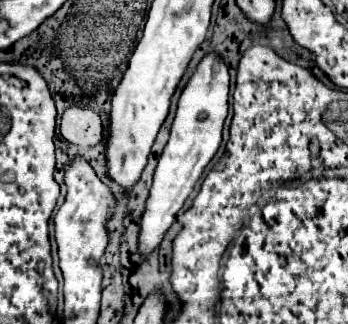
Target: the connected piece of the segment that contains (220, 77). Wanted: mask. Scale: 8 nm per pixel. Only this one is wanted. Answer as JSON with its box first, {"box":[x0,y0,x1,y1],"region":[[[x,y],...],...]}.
{"box":[138,52,230,260],"region":[[[212,52],[204,56],[190,82],[182,90],[182,96],[178,100],[178,112],[170,130],[170,140],[158,160],[154,184],[150,188],[150,196],[146,200],[146,208],[140,220],[138,250],[144,260],[160,246],[178,210],[194,190],[194,184],[198,182],[206,164],[212,160],[222,142],[222,126],[228,116],[228,82],[230,80],[226,64],[220,60],[220,56]]]}

